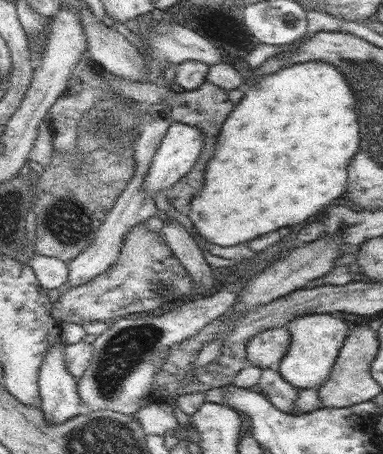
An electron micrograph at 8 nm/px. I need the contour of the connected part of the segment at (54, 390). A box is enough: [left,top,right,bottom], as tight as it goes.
[40,335,81,426]

